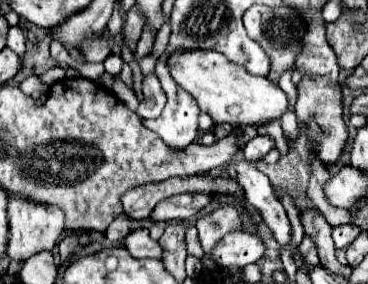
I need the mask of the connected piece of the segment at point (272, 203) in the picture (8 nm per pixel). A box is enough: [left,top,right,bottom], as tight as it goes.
[235,161,291,249]

